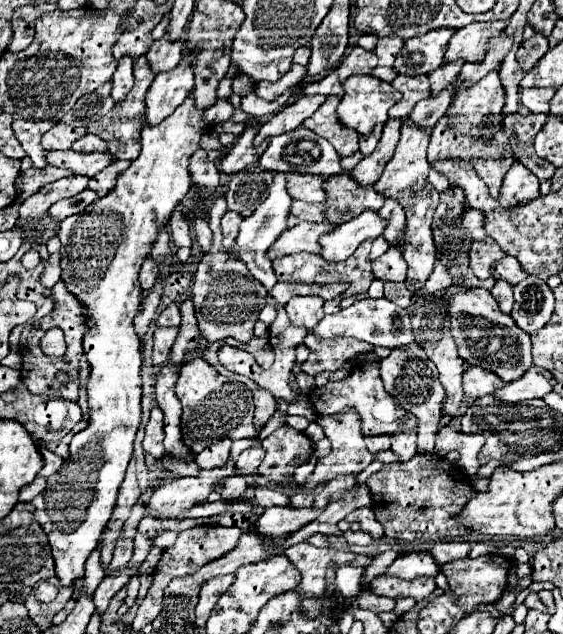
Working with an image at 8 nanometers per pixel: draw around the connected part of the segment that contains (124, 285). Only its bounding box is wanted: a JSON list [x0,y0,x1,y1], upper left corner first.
[32,95,208,587]

